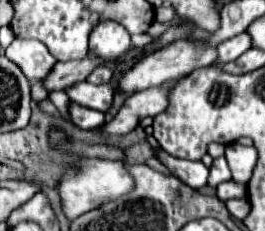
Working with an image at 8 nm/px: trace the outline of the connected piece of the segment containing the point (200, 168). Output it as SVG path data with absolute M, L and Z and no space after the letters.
M153 148L155 158L165 164L169 168L169 172L173 176L177 176L183 184L199 190L207 184L207 176L209 176L209 168L203 162L193 162L193 160L181 160L181 158L173 158L171 154L163 152L161 148Z

